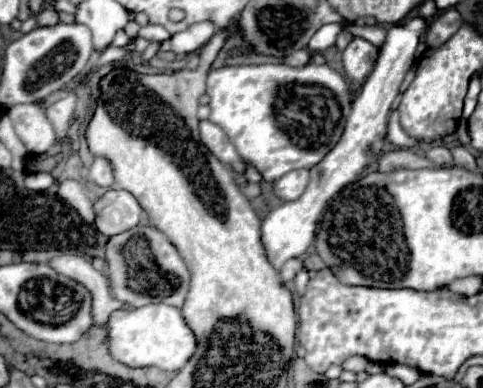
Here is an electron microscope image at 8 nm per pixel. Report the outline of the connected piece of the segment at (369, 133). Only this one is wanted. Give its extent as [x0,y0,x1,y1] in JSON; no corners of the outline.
[262,19,424,271]

